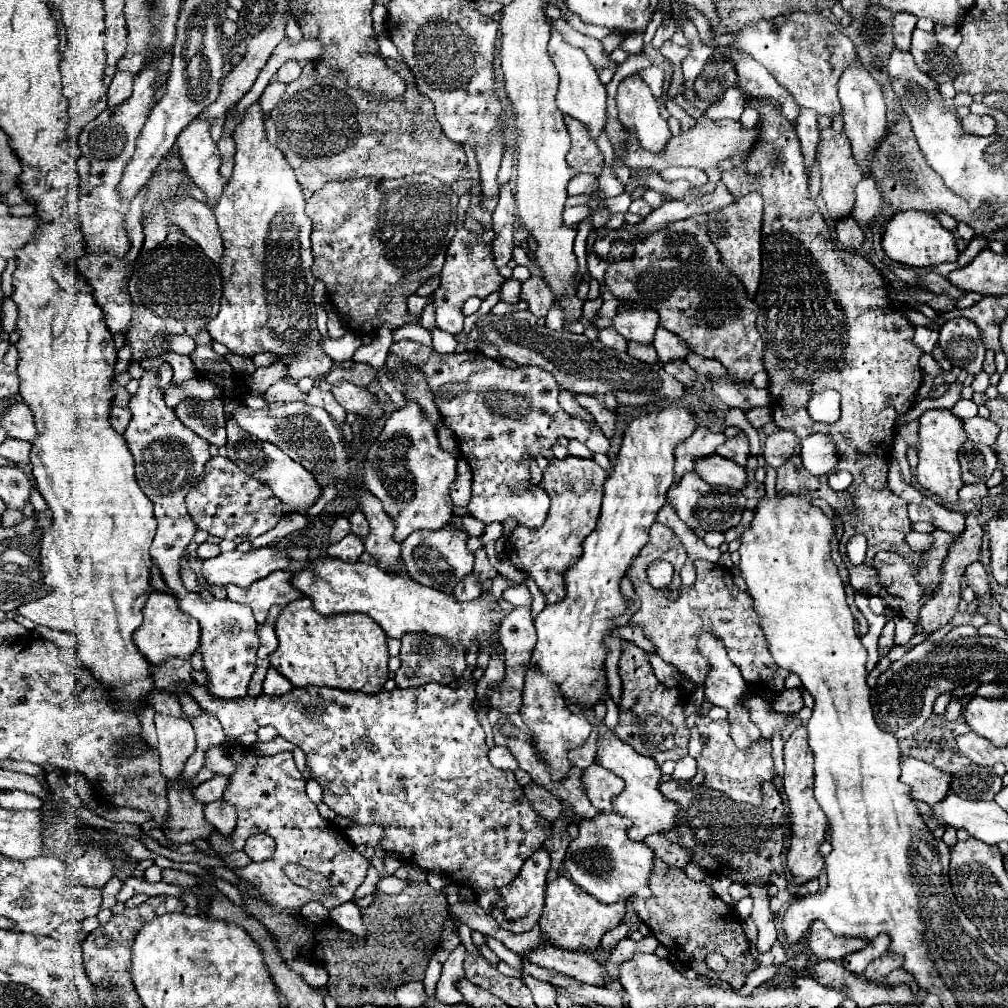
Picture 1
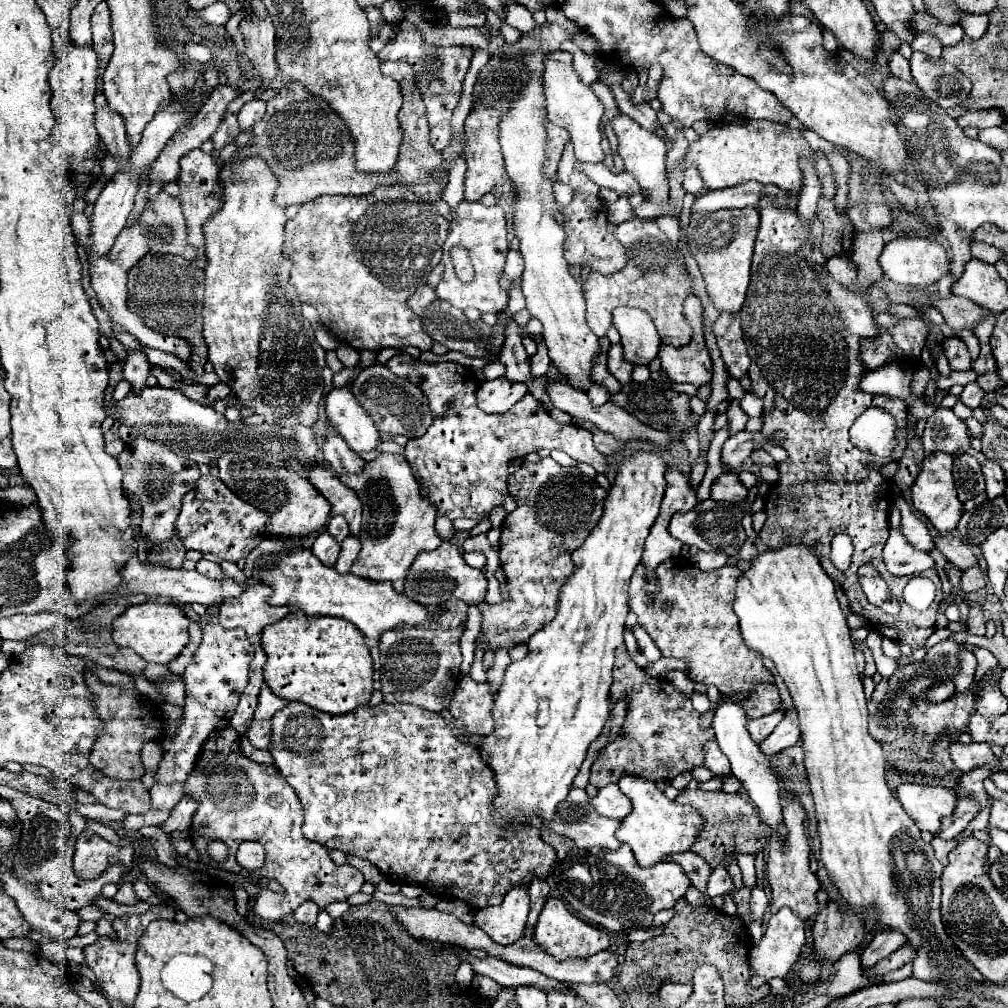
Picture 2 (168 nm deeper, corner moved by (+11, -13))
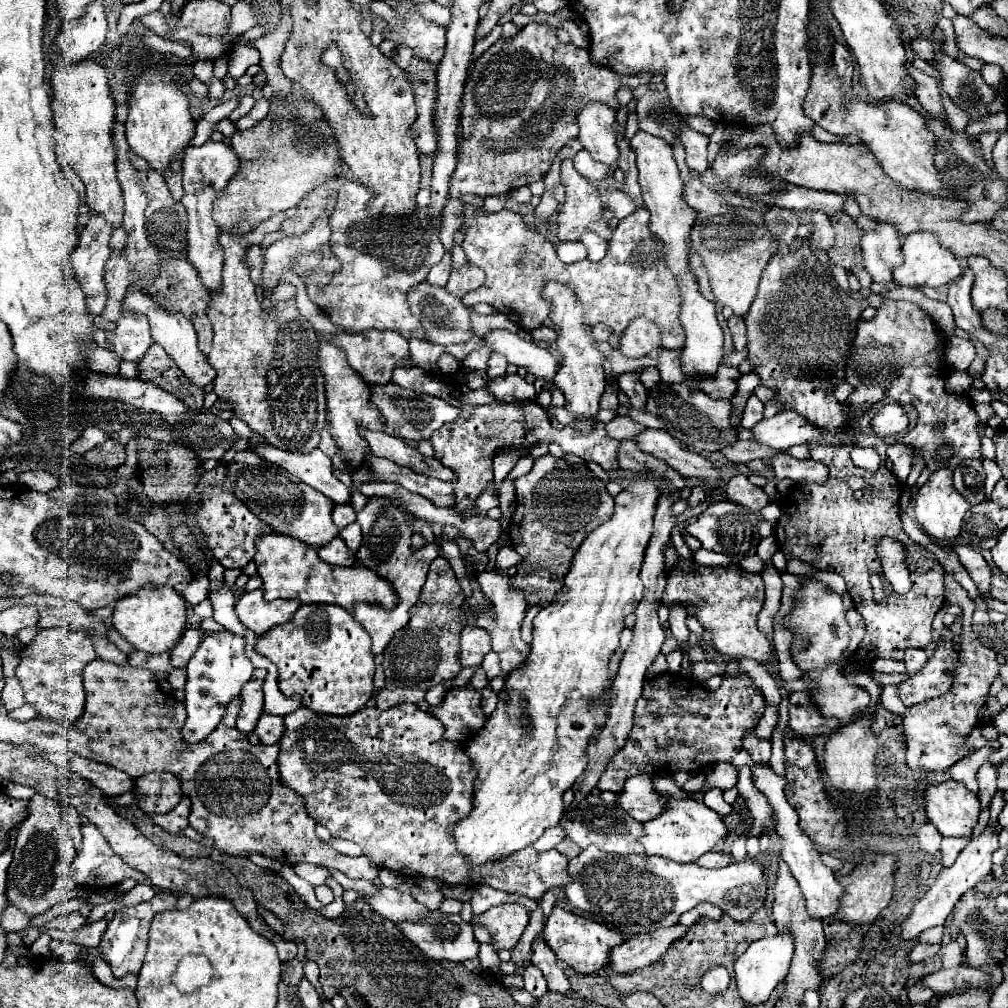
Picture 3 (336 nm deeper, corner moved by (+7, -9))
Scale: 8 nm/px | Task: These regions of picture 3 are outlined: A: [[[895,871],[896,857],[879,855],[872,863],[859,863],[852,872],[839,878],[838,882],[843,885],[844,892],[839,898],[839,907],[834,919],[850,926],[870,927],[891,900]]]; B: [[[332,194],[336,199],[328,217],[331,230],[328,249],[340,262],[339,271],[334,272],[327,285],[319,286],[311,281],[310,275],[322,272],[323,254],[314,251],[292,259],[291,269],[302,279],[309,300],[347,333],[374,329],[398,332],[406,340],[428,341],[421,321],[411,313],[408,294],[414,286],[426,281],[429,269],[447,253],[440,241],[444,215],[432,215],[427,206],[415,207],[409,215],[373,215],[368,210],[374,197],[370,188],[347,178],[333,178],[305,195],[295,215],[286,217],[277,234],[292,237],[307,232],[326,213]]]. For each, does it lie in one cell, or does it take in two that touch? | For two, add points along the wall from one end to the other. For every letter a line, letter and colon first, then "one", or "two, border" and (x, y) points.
A: one
B: one

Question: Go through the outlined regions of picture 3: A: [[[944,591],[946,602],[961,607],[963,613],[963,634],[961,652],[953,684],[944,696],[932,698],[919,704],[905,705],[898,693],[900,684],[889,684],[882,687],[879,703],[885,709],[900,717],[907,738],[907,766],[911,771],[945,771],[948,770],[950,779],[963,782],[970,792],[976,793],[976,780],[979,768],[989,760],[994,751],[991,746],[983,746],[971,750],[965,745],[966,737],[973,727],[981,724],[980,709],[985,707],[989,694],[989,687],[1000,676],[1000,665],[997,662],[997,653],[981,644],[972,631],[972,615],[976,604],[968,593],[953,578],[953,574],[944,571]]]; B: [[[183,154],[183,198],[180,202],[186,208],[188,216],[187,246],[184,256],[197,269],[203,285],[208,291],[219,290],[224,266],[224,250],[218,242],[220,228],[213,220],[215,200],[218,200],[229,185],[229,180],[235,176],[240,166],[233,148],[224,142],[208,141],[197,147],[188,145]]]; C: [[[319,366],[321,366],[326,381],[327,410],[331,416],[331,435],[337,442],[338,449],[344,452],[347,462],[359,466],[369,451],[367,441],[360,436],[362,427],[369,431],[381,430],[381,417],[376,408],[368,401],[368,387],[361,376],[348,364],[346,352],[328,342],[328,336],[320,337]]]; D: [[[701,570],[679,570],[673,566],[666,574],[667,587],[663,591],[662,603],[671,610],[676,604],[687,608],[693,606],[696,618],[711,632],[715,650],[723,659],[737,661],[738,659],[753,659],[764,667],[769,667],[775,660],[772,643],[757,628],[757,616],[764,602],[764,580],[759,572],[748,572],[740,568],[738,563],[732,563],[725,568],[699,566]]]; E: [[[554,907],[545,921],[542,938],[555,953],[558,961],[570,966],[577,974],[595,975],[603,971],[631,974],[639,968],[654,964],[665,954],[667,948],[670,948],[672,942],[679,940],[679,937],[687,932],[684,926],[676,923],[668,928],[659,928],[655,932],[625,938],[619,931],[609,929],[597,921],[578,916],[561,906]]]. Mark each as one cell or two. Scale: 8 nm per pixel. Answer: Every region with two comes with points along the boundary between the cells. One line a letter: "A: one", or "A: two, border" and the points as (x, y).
A: two, border (972, 753), (968, 753), (947, 769)
B: one
C: one
D: one
E: two, border (625, 938), (607, 953), (607, 962), (603, 970)

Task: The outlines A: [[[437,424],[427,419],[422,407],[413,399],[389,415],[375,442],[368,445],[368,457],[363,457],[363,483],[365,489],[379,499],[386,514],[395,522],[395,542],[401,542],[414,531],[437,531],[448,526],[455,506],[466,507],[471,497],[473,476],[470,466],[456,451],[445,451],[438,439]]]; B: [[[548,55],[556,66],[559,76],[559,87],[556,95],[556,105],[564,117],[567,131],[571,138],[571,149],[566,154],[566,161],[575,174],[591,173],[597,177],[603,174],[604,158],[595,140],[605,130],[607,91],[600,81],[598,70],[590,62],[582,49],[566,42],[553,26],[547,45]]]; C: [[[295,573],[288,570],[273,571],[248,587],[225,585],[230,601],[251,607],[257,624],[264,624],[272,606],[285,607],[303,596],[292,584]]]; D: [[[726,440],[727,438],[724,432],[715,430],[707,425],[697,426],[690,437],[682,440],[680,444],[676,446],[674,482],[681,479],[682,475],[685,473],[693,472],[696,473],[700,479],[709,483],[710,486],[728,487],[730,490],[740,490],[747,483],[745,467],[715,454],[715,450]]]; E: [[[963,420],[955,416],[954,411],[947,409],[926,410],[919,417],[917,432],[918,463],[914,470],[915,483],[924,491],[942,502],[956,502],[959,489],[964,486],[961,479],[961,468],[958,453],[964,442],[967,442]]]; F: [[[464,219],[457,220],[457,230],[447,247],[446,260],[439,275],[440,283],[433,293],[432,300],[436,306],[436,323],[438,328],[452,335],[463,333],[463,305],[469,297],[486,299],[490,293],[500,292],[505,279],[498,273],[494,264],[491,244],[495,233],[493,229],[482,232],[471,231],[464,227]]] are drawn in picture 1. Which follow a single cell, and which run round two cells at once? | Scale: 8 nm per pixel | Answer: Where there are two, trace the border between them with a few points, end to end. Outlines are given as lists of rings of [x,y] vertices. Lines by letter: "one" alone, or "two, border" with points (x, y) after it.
A: two, border (460, 455), (457, 461), (455, 479), (450, 488), (451, 502), (455, 505)
B: two, border (564, 115), (567, 114), (576, 118), (594, 140)
C: one
D: two, border (714, 454), (698, 457), (693, 462), (693, 471)
E: one
F: one

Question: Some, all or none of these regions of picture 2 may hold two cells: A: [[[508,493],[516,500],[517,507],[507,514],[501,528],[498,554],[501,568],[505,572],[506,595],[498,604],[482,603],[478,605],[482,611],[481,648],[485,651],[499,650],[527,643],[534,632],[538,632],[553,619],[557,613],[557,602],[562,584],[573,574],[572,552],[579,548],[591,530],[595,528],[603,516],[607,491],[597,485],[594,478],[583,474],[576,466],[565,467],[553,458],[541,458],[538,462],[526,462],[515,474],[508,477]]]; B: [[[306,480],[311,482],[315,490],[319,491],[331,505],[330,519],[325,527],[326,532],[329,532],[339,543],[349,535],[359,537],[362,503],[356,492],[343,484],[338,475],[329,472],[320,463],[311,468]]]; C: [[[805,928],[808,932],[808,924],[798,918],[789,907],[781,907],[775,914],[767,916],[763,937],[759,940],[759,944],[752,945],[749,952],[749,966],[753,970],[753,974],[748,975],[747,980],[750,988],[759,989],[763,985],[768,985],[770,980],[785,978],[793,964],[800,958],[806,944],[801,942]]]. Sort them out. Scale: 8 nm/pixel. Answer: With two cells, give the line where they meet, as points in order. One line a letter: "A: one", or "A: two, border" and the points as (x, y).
A: one
B: two, border (331, 514), (339, 514), (343, 517), (348, 525), (350, 534)
C: one

